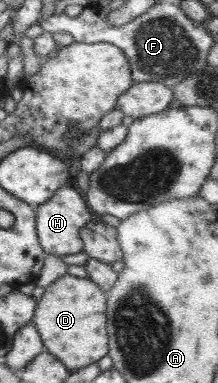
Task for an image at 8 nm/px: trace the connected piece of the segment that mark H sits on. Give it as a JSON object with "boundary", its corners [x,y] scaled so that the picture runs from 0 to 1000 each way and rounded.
{"boundary":[[[298,483],[275,488],[234,520],[156,543],[165,548],[165,606],[206,661],[284,668],[381,655],[385,640],[362,601],[417,572],[417,556],[367,496],[339,483]]]}

